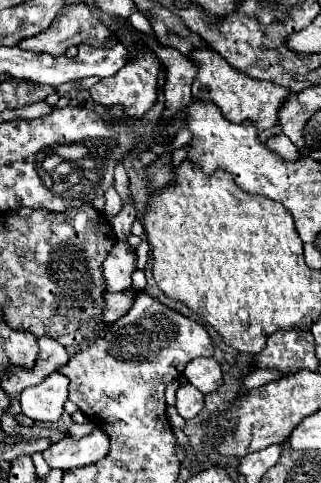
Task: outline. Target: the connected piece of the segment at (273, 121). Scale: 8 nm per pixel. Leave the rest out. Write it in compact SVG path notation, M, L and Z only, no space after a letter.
M195 48L191 50L189 58L199 66L197 68L197 76L191 84L191 92L195 98L205 98L215 102L223 116L235 124L241 124L245 120L253 122L259 130L267 130L267 128L275 128L279 126L277 120L277 110L283 104L283 100L287 96L291 96L291 90L277 86L273 82L267 80L253 80L247 74L239 72L237 68L233 68L231 64L227 64L215 50L211 48Z

